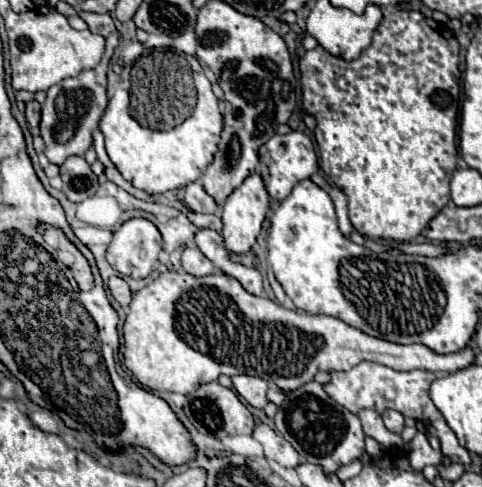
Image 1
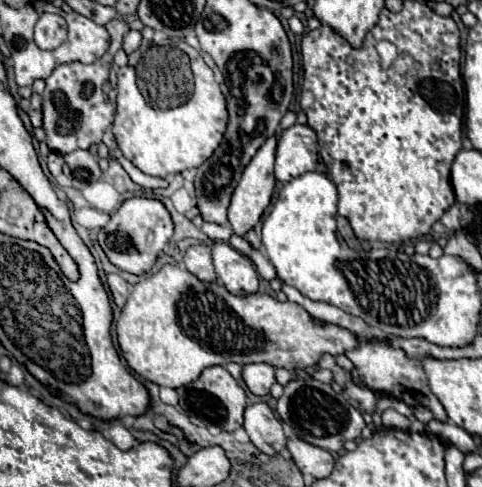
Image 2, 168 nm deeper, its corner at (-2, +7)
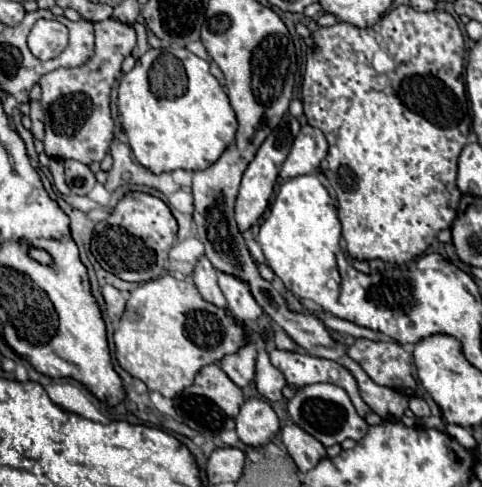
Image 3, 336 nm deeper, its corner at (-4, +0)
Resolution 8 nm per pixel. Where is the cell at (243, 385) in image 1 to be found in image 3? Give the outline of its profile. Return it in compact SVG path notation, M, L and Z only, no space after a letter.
M257 351L257 353L259 353L257 355L257 367L255 367L257 391L269 401L279 401L281 399L281 389L287 385L285 377L279 369L273 367L267 351Z

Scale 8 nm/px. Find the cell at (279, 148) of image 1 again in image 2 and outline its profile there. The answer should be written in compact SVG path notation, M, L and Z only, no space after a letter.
M293 124L283 130L277 144L277 160L275 160L275 178L281 182L289 182L305 172L315 170L319 158L317 134L307 124Z

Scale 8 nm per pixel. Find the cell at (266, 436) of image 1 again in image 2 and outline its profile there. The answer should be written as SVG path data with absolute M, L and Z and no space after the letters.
M255 402L245 408L243 428L249 434L251 442L267 456L277 454L285 448L287 436L283 434L281 422L275 418L271 408L265 402Z

